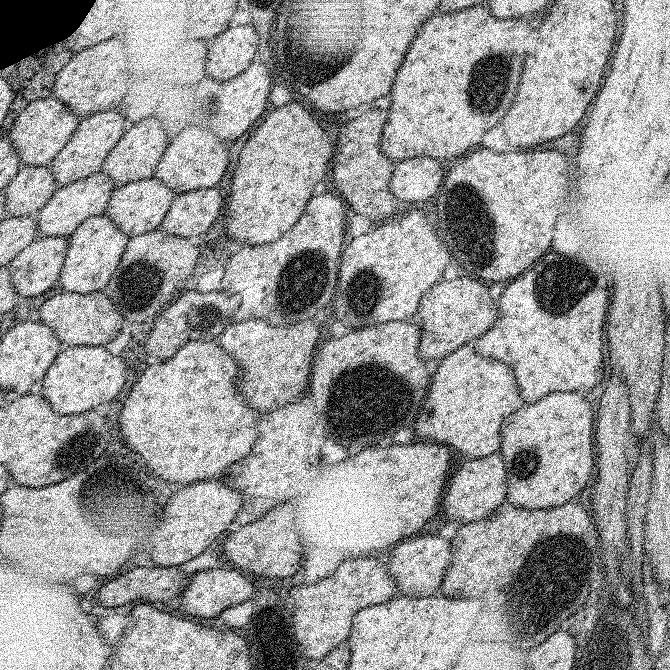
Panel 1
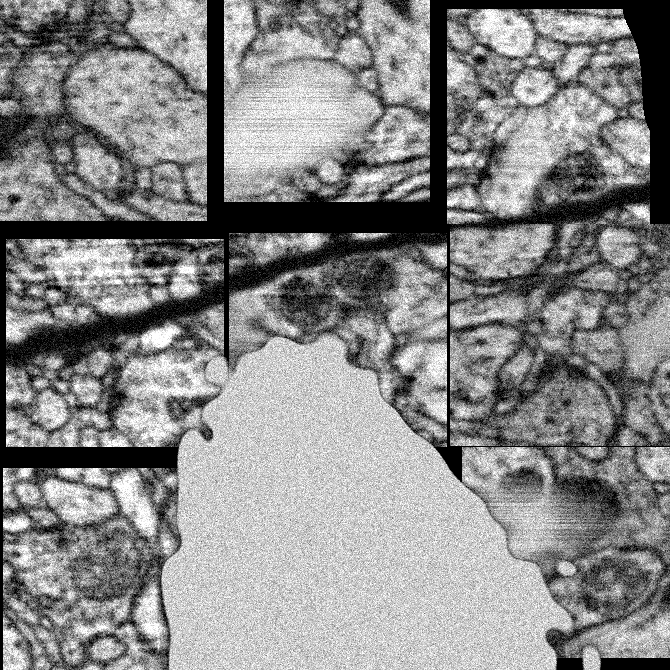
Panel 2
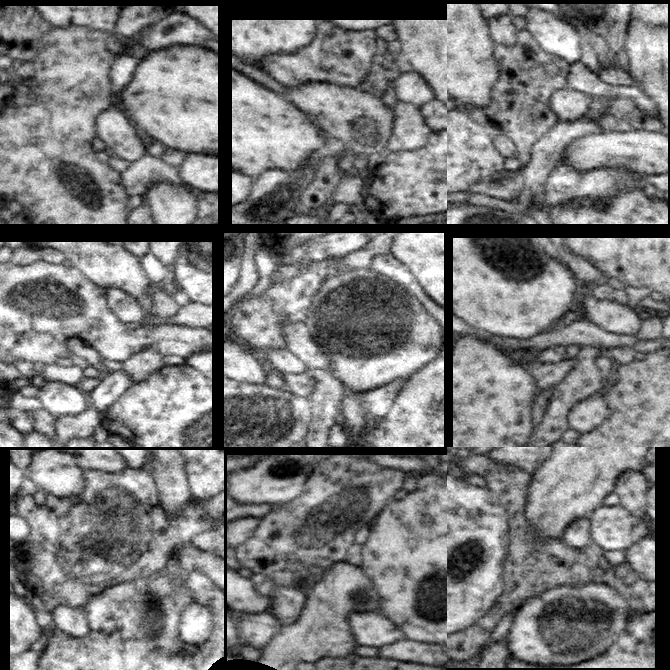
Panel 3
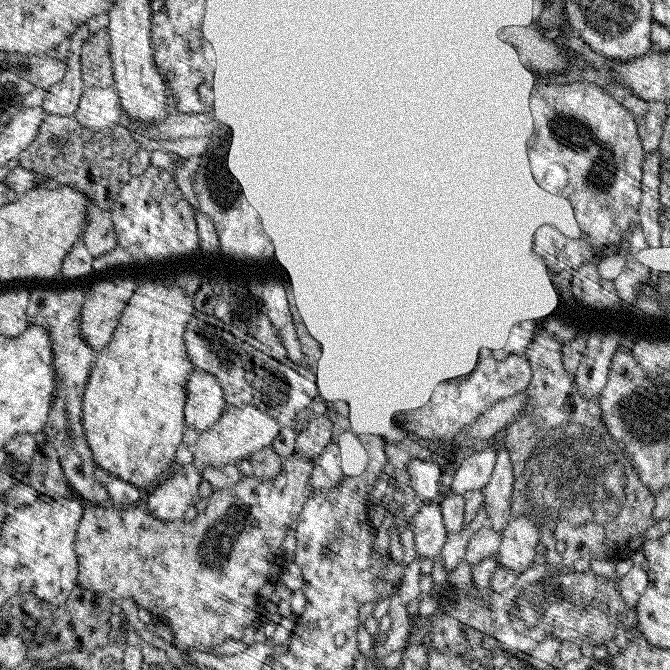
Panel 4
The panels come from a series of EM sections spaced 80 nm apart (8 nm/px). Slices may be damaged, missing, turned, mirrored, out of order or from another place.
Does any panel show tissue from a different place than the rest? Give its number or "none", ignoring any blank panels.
1

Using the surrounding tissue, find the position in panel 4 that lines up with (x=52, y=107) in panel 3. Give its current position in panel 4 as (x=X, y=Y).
(x=156, y=568)

